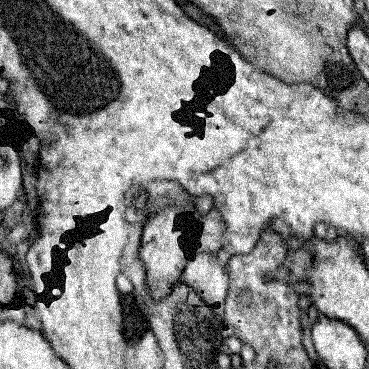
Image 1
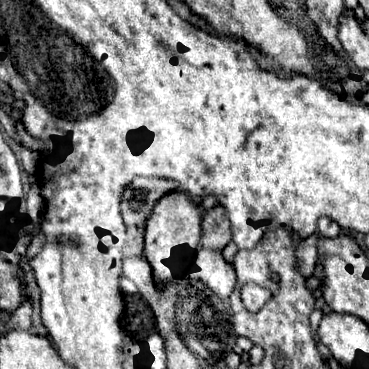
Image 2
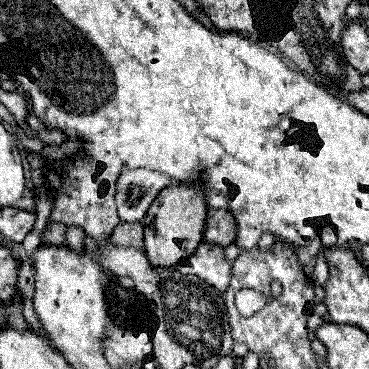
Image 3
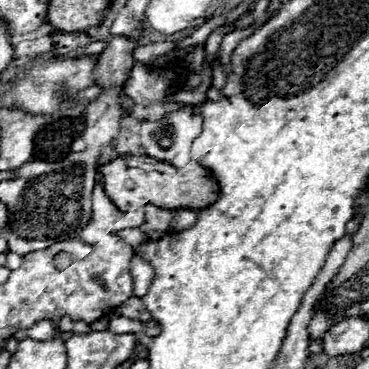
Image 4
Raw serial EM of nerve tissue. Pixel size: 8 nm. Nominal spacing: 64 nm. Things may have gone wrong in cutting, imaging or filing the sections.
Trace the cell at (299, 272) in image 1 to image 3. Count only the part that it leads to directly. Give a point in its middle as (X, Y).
(307, 256)

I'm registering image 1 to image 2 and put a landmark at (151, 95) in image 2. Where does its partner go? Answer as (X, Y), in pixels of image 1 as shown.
(155, 93)

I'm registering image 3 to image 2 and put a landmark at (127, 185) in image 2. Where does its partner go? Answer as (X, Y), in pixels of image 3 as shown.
(127, 182)

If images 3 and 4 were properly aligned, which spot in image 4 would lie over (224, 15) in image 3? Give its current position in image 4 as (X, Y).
(366, 206)

